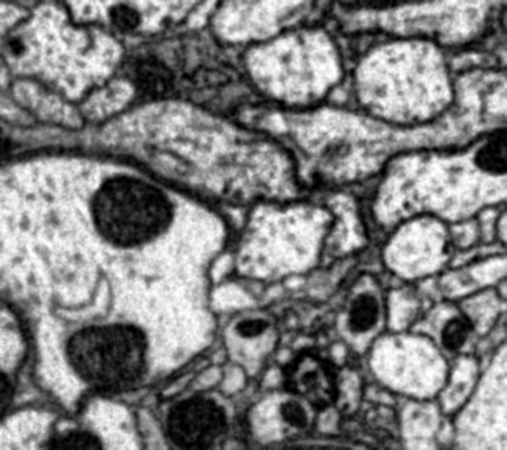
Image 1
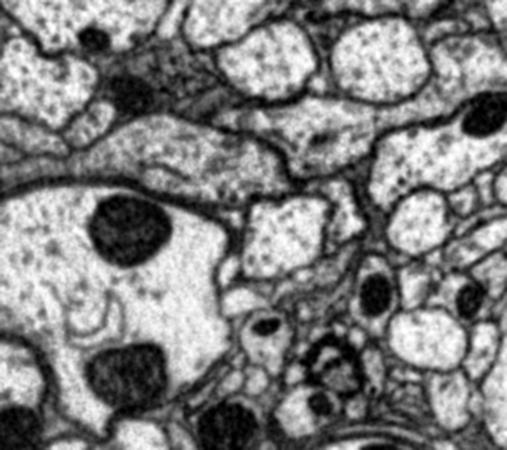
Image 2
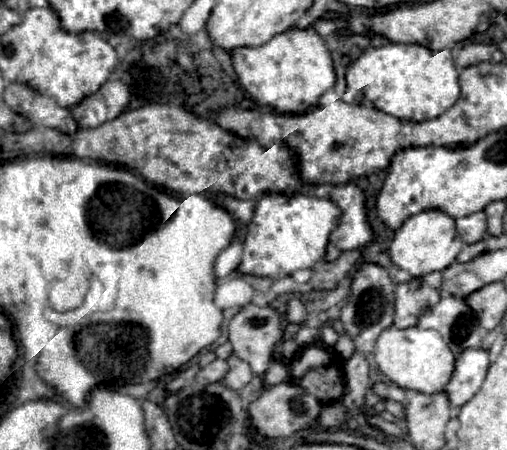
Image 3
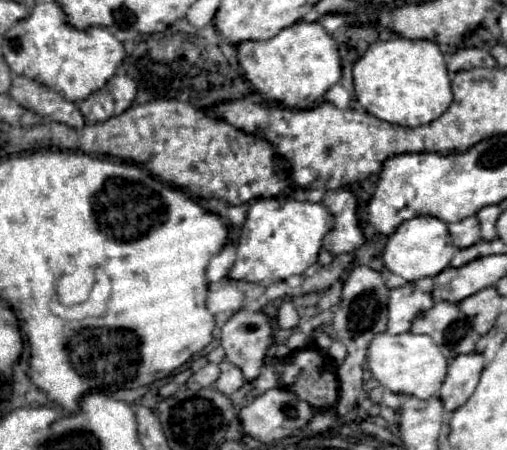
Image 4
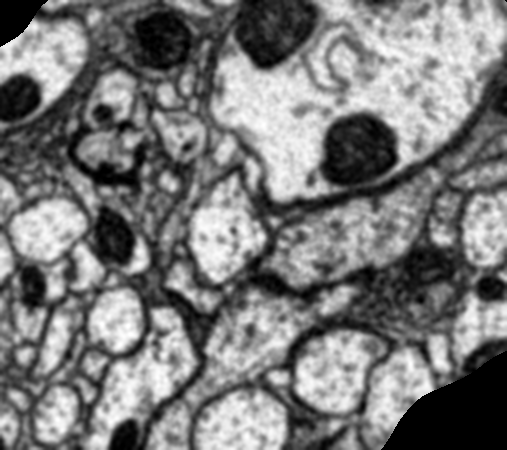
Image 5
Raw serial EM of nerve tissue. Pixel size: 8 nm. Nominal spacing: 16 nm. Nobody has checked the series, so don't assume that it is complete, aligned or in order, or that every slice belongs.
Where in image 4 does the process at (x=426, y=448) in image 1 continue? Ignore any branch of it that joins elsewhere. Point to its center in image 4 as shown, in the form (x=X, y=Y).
(x=422, y=418)

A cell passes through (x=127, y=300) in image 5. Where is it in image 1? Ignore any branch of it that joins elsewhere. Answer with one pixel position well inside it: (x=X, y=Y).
(x=420, y=248)

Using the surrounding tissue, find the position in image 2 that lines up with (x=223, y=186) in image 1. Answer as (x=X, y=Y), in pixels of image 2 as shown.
(x=217, y=191)

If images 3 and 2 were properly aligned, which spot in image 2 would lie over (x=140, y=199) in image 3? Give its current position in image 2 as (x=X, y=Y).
(x=143, y=211)

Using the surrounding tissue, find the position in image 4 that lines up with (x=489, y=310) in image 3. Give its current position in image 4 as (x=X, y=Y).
(x=482, y=315)

